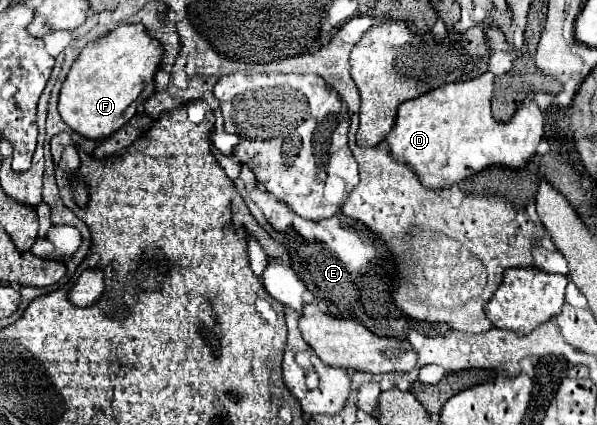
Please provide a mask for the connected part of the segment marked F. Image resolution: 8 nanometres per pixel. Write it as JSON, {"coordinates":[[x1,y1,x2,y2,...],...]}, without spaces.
{"coordinates":[[122,24,106,36,88,42,74,60,60,90,58,112,62,120,88,140,110,136,126,124,126,110,152,94,152,78,160,58,162,46,148,36,142,24]]}

